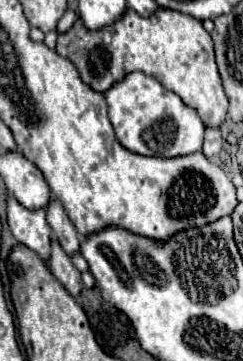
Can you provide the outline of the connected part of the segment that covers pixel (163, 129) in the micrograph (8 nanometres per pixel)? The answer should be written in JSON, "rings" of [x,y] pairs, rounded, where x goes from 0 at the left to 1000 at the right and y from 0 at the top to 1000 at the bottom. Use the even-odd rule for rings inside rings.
{"rings":[[[580,197],[523,202],[432,252],[432,274],[481,385],[531,418],[630,435],[728,435],[827,418],[844,363],[827,324],[794,296],[761,291],[737,263],[679,247],[638,213]]]}

